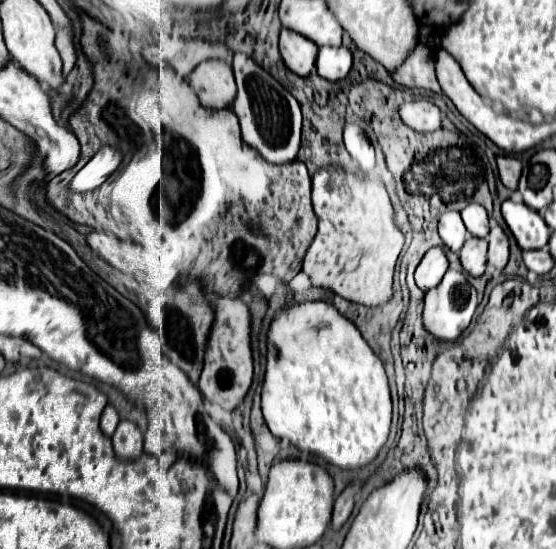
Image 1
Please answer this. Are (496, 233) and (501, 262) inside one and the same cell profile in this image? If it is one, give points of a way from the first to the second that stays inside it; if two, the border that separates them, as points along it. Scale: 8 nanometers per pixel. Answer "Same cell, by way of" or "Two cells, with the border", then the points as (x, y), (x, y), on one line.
Same cell, by way of (496, 249)

